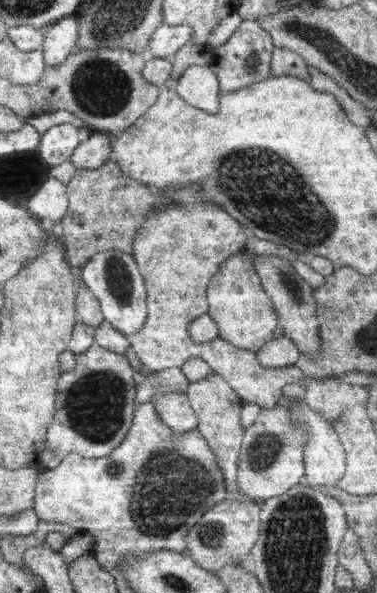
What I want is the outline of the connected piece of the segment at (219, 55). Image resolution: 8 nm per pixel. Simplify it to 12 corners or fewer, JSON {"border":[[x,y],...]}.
{"border":[[242,19],[208,67],[220,92],[270,77],[274,40]]}

